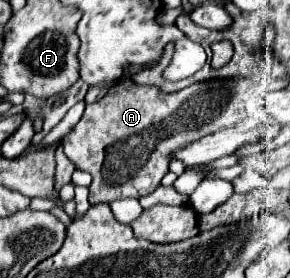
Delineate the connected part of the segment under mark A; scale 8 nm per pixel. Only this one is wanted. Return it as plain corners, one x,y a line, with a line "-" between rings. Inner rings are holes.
240,77
240,79
210,79
196,85
190,85
186,89
174,91
174,93
162,93
156,87
144,87
134,83
122,83
108,95
104,95
100,101
86,105
86,111
74,131
70,131
62,139
62,149
66,157
76,163
78,169
88,171
92,175
90,185
90,203
110,203
114,199
134,197
140,199
142,195
152,193
160,179
168,173
168,165
172,161
172,151
178,151
184,147
184,143
192,143
196,139
202,139
204,135
216,133
220,129
232,127
244,119
244,103
252,95
254,87
258,83
258,77
-
134,183
142,183
142,187
134,187

